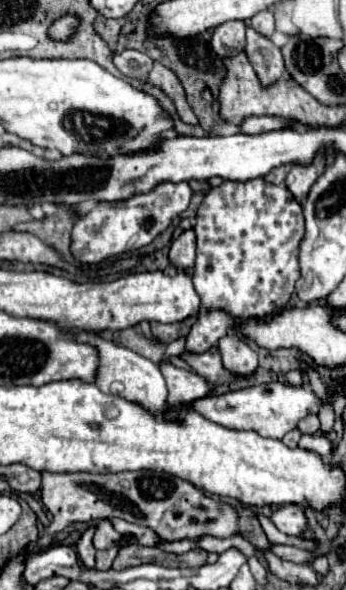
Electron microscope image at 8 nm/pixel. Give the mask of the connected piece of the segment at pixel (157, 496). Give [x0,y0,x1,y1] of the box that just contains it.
[27,470,237,550]

